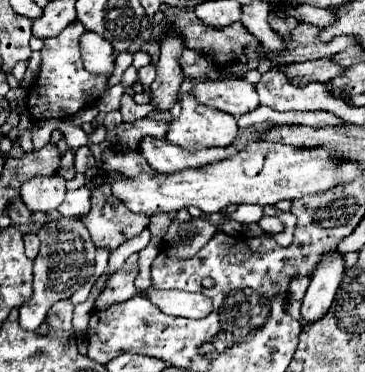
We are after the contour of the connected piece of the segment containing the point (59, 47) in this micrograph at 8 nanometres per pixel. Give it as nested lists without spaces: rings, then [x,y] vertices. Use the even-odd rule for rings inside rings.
[[[72,23],[68,25],[58,37],[44,39],[44,47],[40,49],[42,53],[42,65],[40,65],[40,75],[36,83],[28,89],[26,95],[26,107],[28,113],[32,115],[34,121],[44,121],[44,119],[68,119],[76,115],[80,109],[96,105],[100,97],[108,91],[108,77],[110,75],[90,75],[82,67],[80,59],[80,35],[84,33],[82,23]]]

